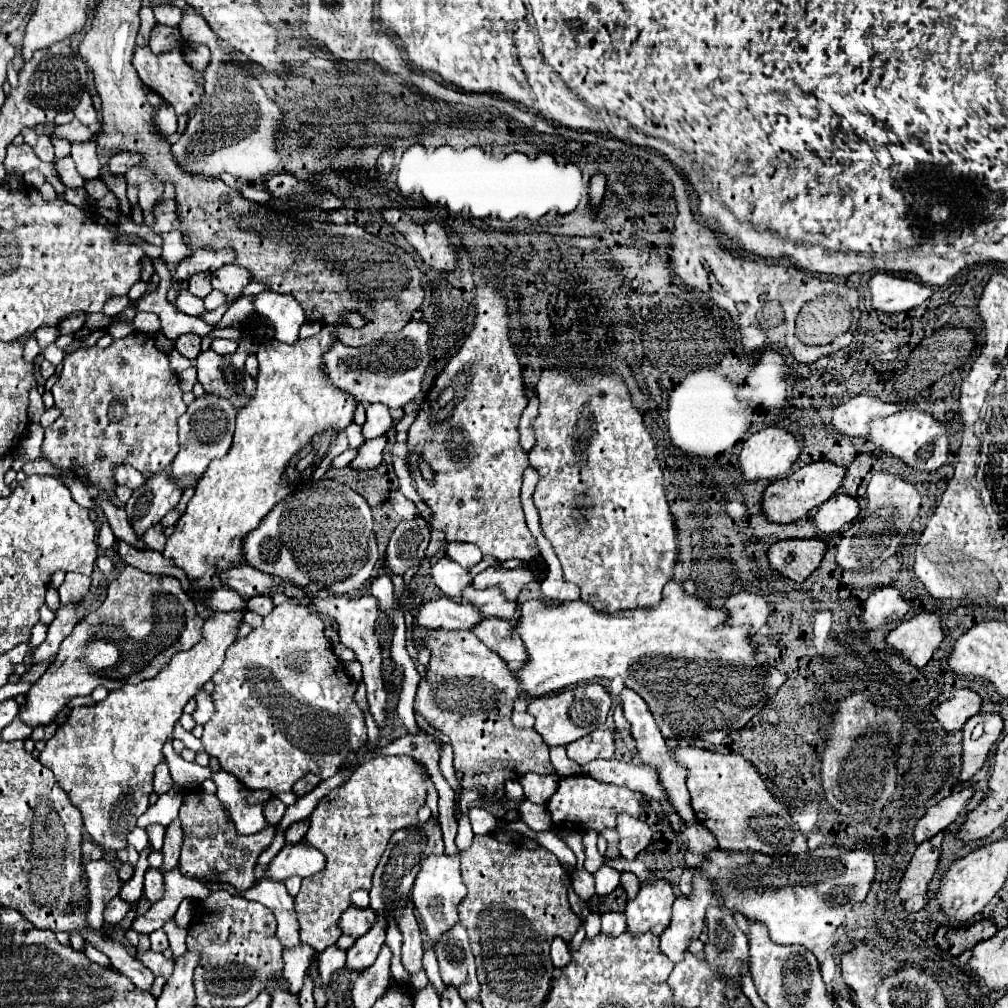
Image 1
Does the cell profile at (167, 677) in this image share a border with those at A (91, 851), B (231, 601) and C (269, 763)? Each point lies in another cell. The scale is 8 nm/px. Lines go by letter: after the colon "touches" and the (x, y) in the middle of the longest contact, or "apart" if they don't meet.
A: touches (96, 843)
B: touches (229, 612)
C: touches (223, 660)

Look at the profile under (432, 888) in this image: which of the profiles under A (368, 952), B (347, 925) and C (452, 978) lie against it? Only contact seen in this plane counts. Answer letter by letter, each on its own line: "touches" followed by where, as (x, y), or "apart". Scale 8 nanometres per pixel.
A: apart
B: apart
C: touches (445, 934)

